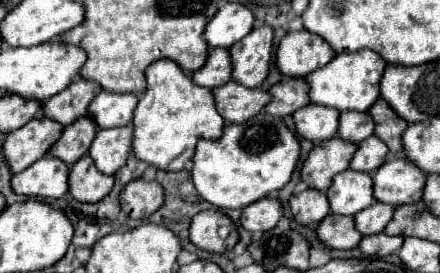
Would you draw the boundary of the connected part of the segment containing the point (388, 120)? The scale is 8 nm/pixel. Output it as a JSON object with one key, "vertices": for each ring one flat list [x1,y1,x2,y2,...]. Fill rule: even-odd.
{"vertices":[[381,97,375,101,375,105,369,109,369,113,375,121,375,135,387,143,387,147,393,155,401,155,403,153,401,135,409,123,405,119,401,119,399,115,395,115,393,109,389,107,389,103]]}

